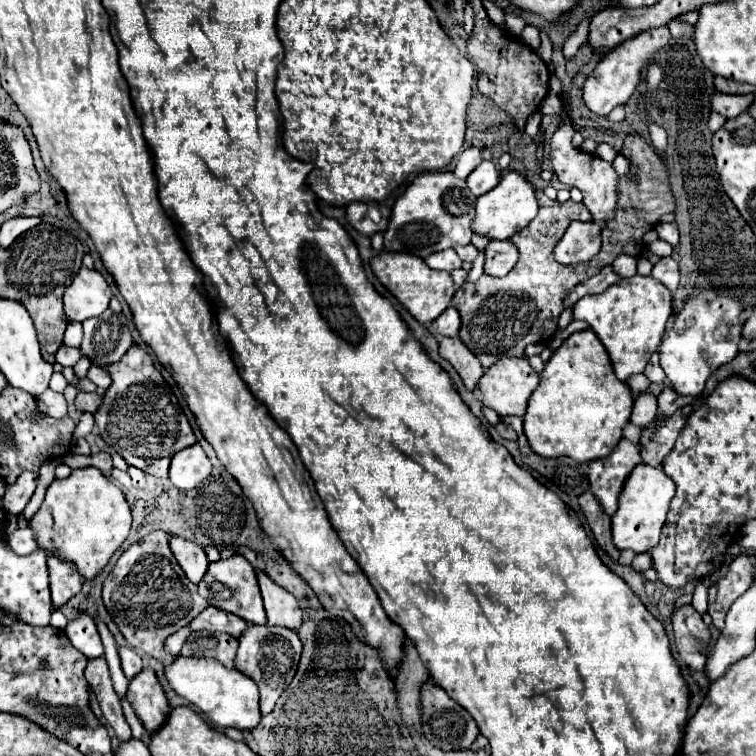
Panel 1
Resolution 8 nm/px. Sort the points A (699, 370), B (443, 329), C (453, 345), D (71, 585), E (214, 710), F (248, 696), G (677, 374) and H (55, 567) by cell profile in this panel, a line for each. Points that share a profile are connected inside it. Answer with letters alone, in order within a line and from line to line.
A G
B
C
D H
E F

